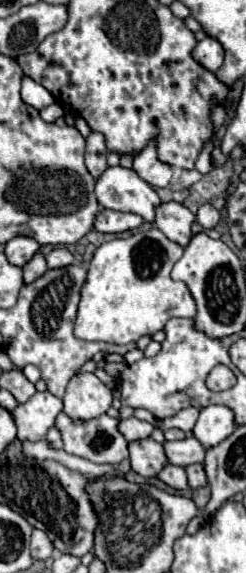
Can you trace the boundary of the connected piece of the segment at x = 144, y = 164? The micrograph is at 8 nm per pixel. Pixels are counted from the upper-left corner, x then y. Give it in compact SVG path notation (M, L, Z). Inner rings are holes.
M151 141L143 151L139 151L133 159L133 169L153 187L167 187L173 177L173 167L159 161L157 145Z

